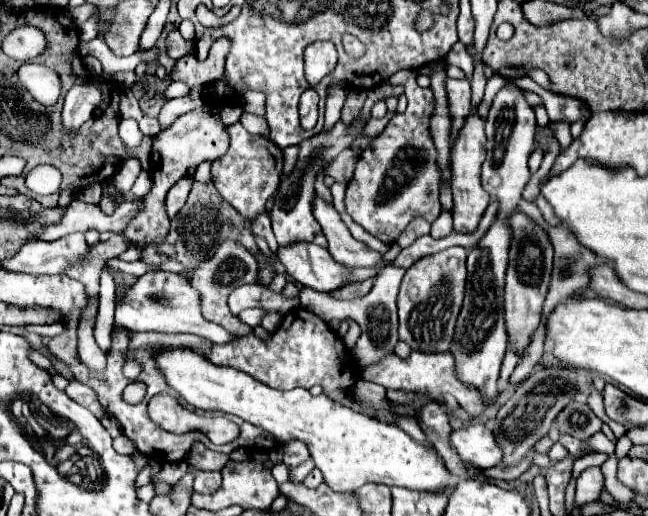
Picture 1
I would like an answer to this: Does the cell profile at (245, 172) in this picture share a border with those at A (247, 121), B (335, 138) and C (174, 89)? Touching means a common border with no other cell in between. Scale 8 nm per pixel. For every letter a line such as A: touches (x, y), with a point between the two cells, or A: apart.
A: touches (251, 134)
B: touches (278, 184)
C: apart

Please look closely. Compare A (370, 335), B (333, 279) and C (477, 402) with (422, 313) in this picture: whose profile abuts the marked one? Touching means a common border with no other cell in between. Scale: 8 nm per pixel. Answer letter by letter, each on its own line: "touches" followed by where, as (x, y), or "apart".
A: touches (396, 305)
B: apart
C: touches (429, 352)

